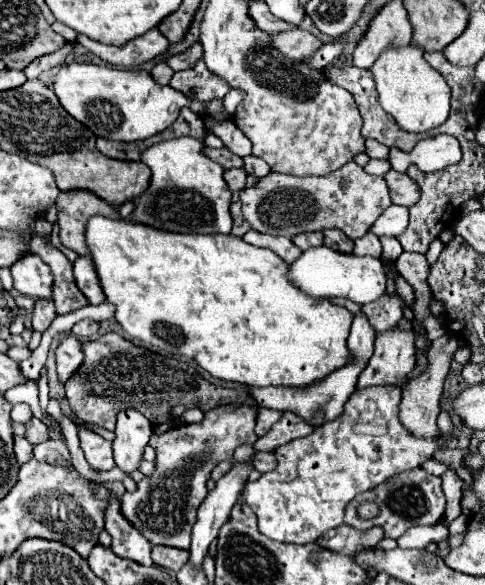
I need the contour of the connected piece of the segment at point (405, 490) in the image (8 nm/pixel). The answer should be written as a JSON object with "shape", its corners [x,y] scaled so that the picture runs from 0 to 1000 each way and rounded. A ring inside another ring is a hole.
{"shape":[[[854,800],[854,803],[829,807],[829,810],[816,810],[804,821],[796,821],[792,827],[784,827],[779,834],[767,834],[767,838],[734,848],[726,858],[718,858],[718,868],[709,872],[709,896],[722,896],[734,906],[763,906],[771,899],[784,899],[784,903],[792,903],[792,920],[808,920],[808,923],[821,923],[849,899],[903,896],[915,882],[915,862],[920,862],[907,827],[911,827],[911,821],[903,814],[891,814],[870,800]],[[746,858],[775,858],[784,865],[784,882],[763,892],[738,889],[734,868]]]}

